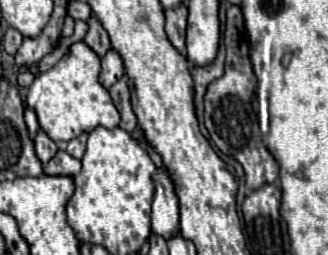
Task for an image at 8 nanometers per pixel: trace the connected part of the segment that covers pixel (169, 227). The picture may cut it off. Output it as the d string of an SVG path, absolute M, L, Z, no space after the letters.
M163 166L155 170L155 200L151 212L151 228L163 238L171 238L179 230L179 196L171 172Z

